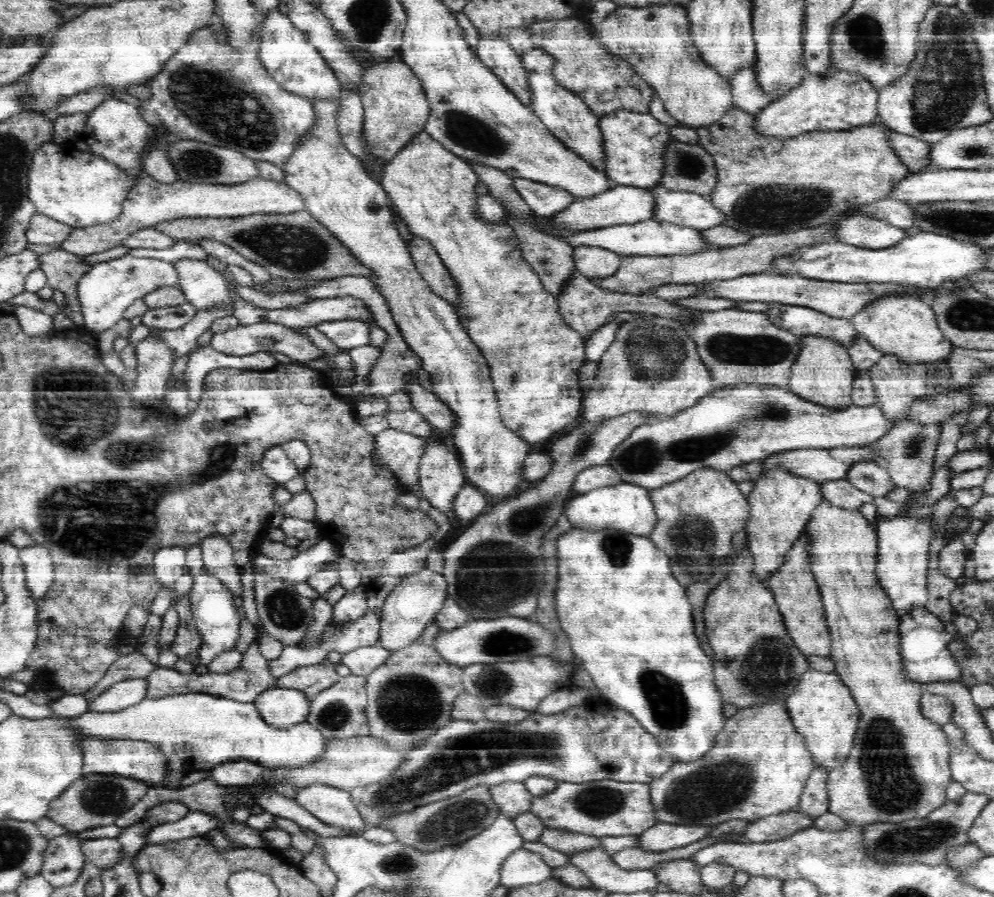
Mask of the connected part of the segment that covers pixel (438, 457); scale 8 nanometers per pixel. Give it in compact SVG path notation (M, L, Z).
M430 435L424 438L424 452L419 458L419 485L420 490L426 500L438 510L450 510L452 502L466 484L466 473L462 463L459 461L458 454L451 452L442 443L438 436Z

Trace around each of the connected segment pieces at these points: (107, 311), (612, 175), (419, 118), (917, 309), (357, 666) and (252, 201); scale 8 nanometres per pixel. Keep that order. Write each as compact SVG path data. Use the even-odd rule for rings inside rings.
M124 255L122 258L100 262L92 265L91 272L79 282L76 296L84 318L84 326L93 333L104 333L111 329L118 320L122 320L124 312L136 300L143 299L163 287L180 286L175 264L156 260L156 258L133 258Z
M620 109L614 113L599 117L599 126L602 129L604 141L606 141L606 176L616 185L636 186L650 188L658 184L666 174L666 161L664 152L668 144L674 144L676 140L670 140L668 128L654 115L639 113L636 111Z
M400 59L383 60L368 67L362 76L360 96L363 104L364 124L361 127L363 150L369 162L384 168L410 139L425 130L431 113L421 80Z
M886 297L848 320L865 341L886 355L896 356L904 364L938 364L948 360L954 352L954 343L940 331L928 297Z
M380 644L363 646L343 654L341 663L351 670L352 675L367 676L377 666L384 664L390 655L391 653Z
M259 175L240 183L192 183L176 180L172 183L158 182L151 176L142 176L142 180L130 189L124 201L122 212L114 220L98 223L84 228L75 228L64 239L60 247L69 253L80 256L98 254L114 246L124 245L124 240L136 230L154 227L158 222L177 218L192 217L247 217L255 214L288 214L297 210L305 211L302 194L287 183L263 179Z

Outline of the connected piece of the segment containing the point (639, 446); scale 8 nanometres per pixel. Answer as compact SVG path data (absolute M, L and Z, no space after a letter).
M744 383L726 385L715 388L712 394L687 410L670 417L651 419L648 423L636 427L628 438L616 447L607 464L616 470L623 482L652 490L676 482L701 467L727 471L746 462L764 459L774 452L871 444L886 436L896 426L896 421L886 418L882 409L876 404L866 407L852 405L848 409L825 409L824 406L813 405L812 402L797 397L785 387Z

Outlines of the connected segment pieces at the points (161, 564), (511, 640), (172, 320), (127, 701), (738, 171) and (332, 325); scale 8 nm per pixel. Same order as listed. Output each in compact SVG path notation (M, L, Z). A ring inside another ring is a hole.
M172 546L155 551L154 575L162 587L172 587L176 579L186 570L185 552L182 546Z
M504 617L499 619L473 620L436 636L433 650L441 660L461 667L469 664L494 664L494 662L516 662L524 658L546 656L553 650L554 636L550 630L541 628L536 622L525 618Z
M188 302L180 305L149 309L141 315L144 326L150 327L151 330L176 330L181 329L188 324L194 315L196 309Z
M130 678L116 682L108 690L98 694L87 707L94 712L118 712L142 702L147 697L147 680Z
M732 106L707 127L697 129L698 145L714 159L719 177L718 185L708 197L726 214L726 225L738 232L759 237L820 226L856 205L890 198L896 186L912 174L890 145L890 127L882 121L847 129L802 131L790 137L758 133L751 127L754 121L756 114Z
M338 320L324 322L315 327L326 339L333 341L338 348L353 349L370 344L371 324L358 320Z

